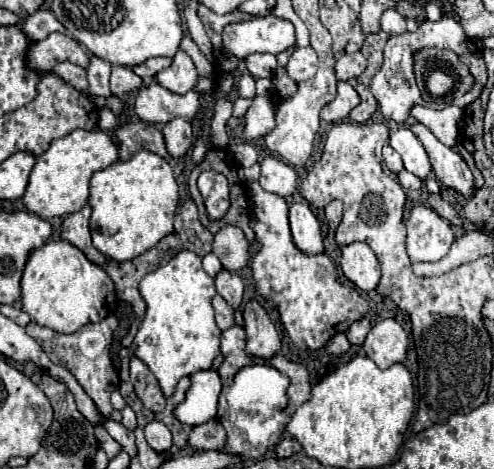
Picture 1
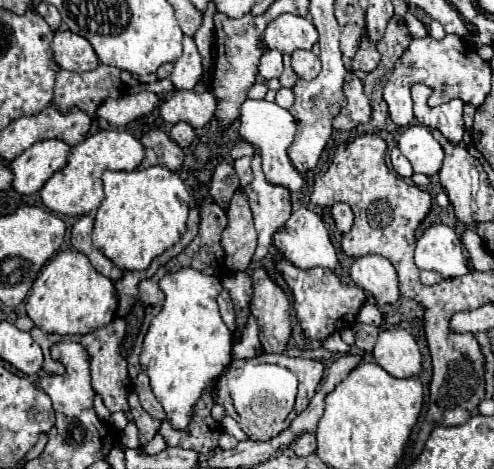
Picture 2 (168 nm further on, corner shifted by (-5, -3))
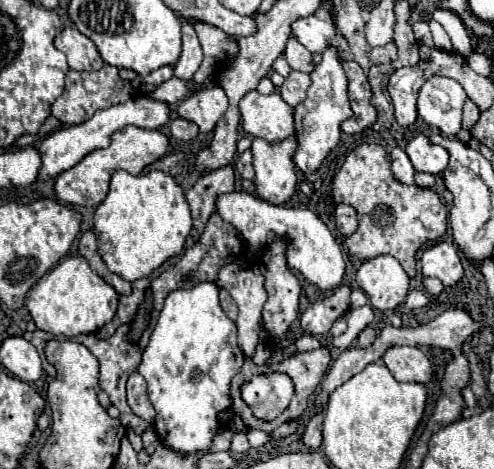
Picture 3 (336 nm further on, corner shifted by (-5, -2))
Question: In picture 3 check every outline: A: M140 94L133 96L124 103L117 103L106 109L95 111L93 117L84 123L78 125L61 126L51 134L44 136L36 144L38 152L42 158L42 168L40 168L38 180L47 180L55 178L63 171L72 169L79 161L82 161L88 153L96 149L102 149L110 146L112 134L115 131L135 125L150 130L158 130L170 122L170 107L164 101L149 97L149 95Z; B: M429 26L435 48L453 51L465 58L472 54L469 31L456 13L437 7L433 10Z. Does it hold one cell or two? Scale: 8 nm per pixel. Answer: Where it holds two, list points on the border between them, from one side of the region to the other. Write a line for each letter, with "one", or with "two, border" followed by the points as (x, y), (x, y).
A: one
B: two, border (432, 20), (435, 20), (448, 35), (451, 50)

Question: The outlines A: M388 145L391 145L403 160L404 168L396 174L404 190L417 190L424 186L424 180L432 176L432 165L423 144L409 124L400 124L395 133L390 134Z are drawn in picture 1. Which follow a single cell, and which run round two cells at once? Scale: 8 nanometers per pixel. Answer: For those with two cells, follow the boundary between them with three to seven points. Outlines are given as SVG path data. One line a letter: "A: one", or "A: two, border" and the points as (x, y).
A: two, border (404, 167), (413, 173), (423, 180)

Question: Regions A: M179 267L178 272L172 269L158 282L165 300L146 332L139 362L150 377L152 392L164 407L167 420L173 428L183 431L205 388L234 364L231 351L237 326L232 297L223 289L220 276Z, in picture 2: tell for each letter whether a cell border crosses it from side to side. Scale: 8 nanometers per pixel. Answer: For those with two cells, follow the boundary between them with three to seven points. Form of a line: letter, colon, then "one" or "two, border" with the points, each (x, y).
A: two, border (222, 288), (216, 299), (219, 316), (223, 323), (234, 333)

